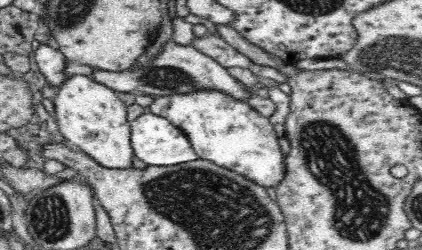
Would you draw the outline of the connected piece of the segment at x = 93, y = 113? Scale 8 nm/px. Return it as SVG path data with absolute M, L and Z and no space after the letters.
M76 74L62 81L53 104L56 124L68 142L79 147L101 167L107 169L134 167L135 154L131 143L127 106L118 98L116 91L96 83L90 76Z

